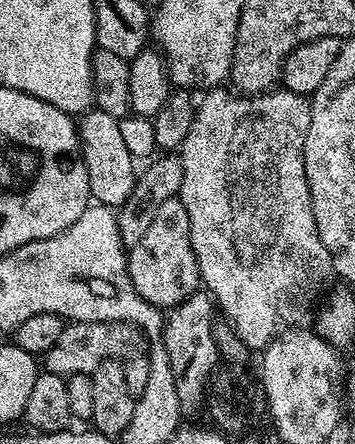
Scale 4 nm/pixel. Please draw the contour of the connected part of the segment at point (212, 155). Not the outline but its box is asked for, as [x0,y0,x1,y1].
[180,88,332,352]

